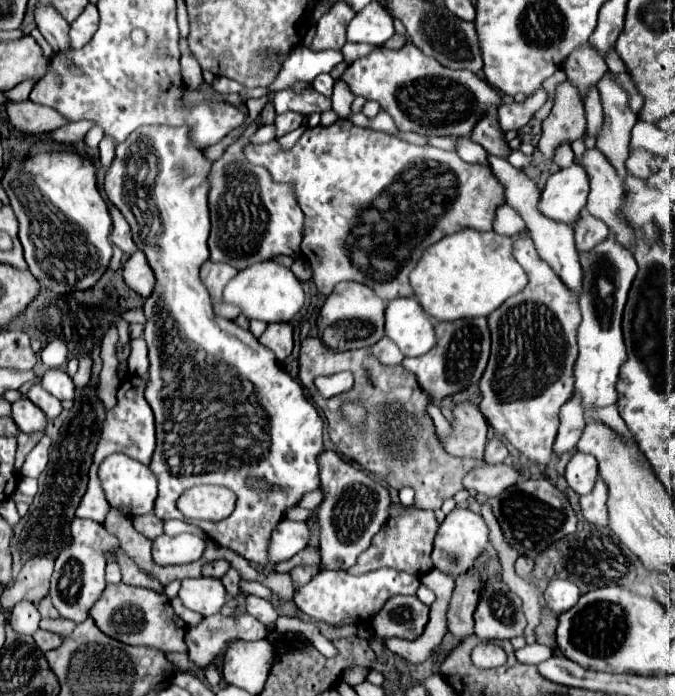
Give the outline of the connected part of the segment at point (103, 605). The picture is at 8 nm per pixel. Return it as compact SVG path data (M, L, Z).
M123 582L107 584L101 598L93 604L89 616L95 620L97 628L103 634L107 634L123 644L149 646L149 648L157 648L165 654L187 652L187 646L185 646L187 624L181 618L177 618L177 614L173 612L169 598L165 594L157 594L149 588L127 586Z

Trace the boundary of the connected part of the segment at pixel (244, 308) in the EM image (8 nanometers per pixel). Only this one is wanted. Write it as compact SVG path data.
M271 260L271 262L257 262L255 266L247 266L245 270L237 272L237 276L225 286L223 300L239 304L241 312L249 320L255 318L271 324L271 322L289 322L305 304L305 292L301 288L301 282L289 268Z

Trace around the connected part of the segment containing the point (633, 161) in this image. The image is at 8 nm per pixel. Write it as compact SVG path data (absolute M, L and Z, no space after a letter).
M631 150L625 166L627 166L631 176L643 178L643 180L647 180L651 174L659 172L659 166L655 164L655 158L649 152L643 152L643 150Z

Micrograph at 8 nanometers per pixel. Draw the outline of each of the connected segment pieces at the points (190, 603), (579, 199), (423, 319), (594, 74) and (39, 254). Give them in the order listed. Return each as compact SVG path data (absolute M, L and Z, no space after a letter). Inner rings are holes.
M195 578L195 580L183 580L179 598L183 604L203 616L211 616L221 612L221 608L227 602L227 592L219 578Z
M573 164L567 170L555 172L547 180L547 186L541 190L537 210L555 222L575 224L587 202L587 194L587 172L583 166Z
M397 298L385 310L385 336L389 336L405 356L423 356L435 346L435 328L415 298Z
M583 46L583 50L575 50L575 54L567 58L567 66L563 68L565 68L567 80L577 88L581 100L587 98L589 90L597 86L599 78L607 72L603 58L599 58L599 54L591 50L591 46Z
M73 152L37 154L29 160L13 158L1 184L19 220L19 240L29 272L39 284L57 294L95 286L113 254L107 240L111 216L97 188L95 166Z

